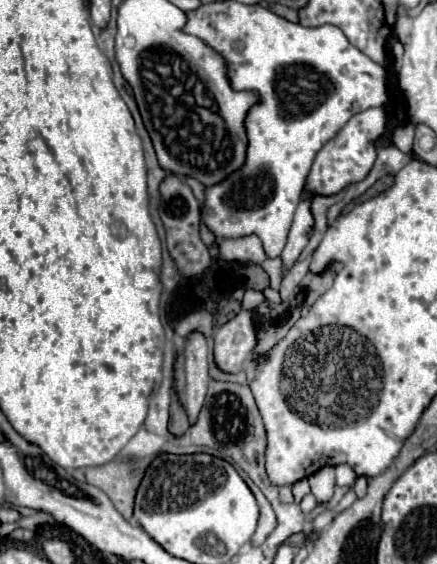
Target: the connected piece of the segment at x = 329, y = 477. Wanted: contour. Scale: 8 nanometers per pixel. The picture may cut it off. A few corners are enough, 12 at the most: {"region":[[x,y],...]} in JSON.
{"region":[[335,468],[309,478],[311,494],[327,504],[335,490]]}

